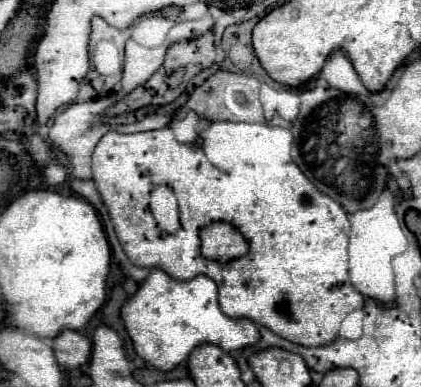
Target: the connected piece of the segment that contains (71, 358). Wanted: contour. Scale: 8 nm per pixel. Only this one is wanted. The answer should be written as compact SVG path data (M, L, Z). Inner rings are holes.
M66 329L58 337L54 337L54 353L62 367L74 369L88 363L92 353L92 343L88 341L86 335Z

